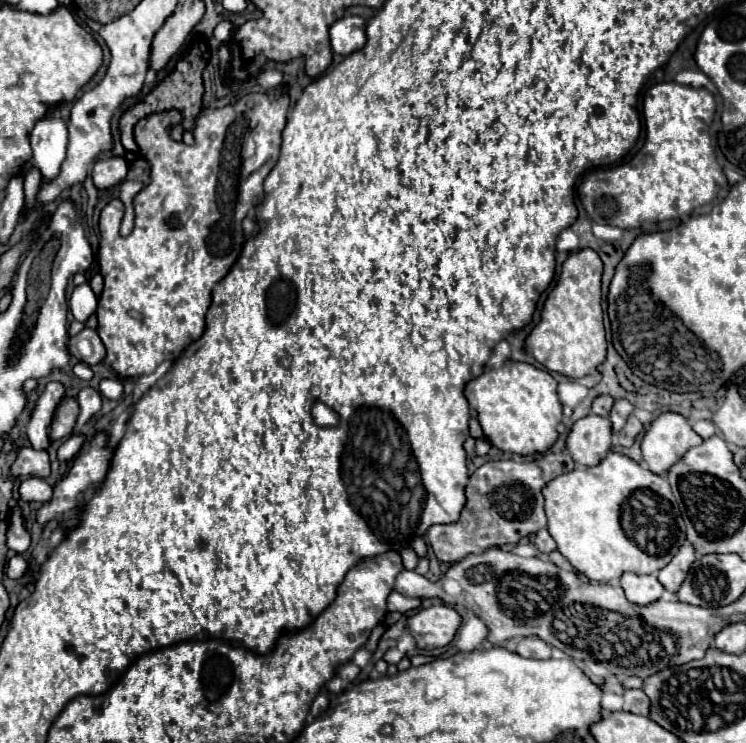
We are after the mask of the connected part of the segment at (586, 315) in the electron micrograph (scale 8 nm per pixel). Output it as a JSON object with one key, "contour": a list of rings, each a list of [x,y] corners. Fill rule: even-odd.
{"contour":[[[591,248],[573,252],[565,260],[561,278],[551,290],[541,312],[541,322],[525,340],[527,350],[549,372],[559,372],[567,378],[583,378],[605,362],[607,340],[601,308],[601,274],[603,262]]]}

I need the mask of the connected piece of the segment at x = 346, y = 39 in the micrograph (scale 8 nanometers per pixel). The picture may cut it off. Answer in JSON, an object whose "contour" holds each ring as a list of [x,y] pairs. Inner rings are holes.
{"contour":[[[345,16],[337,20],[331,28],[331,46],[335,54],[349,56],[357,50],[361,50],[367,42],[365,36],[365,20],[361,16]]]}

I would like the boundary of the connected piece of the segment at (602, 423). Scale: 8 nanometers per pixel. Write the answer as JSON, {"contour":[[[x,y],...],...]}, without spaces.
{"contour":[[[585,416],[577,420],[567,436],[567,450],[583,466],[597,466],[611,450],[611,422],[603,416]]]}

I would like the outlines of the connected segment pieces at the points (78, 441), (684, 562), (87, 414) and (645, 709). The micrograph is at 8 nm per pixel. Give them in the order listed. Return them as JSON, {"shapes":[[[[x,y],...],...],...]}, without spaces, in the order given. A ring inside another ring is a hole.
{"shapes":[[[[77,434],[77,436],[69,438],[69,440],[65,440],[65,442],[59,446],[59,450],[57,450],[57,460],[61,460],[61,462],[71,460],[71,458],[79,452],[81,444],[83,444],[83,436],[81,436],[81,434]]],[[[681,546],[681,552],[677,552],[677,556],[657,574],[657,580],[665,586],[665,590],[675,594],[685,582],[693,562],[695,562],[693,546]]],[[[86,387],[78,393],[77,401],[80,406],[80,412],[71,436],[79,432],[83,434],[91,433],[90,428],[83,427],[89,422],[89,419],[101,409],[102,396],[99,391],[92,387]]],[[[625,690],[623,694],[623,710],[625,712],[633,712],[633,714],[641,714],[641,716],[649,716],[649,698],[643,690]]]]}

